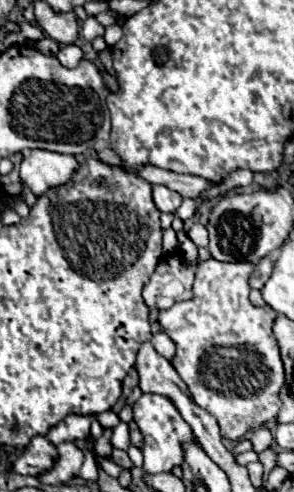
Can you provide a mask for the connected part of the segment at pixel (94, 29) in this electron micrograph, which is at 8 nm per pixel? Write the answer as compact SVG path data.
M87 16L87 20L83 22L83 28L81 28L81 34L85 36L85 40L93 40L93 38L105 34L105 26L99 24L95 20L95 16Z

